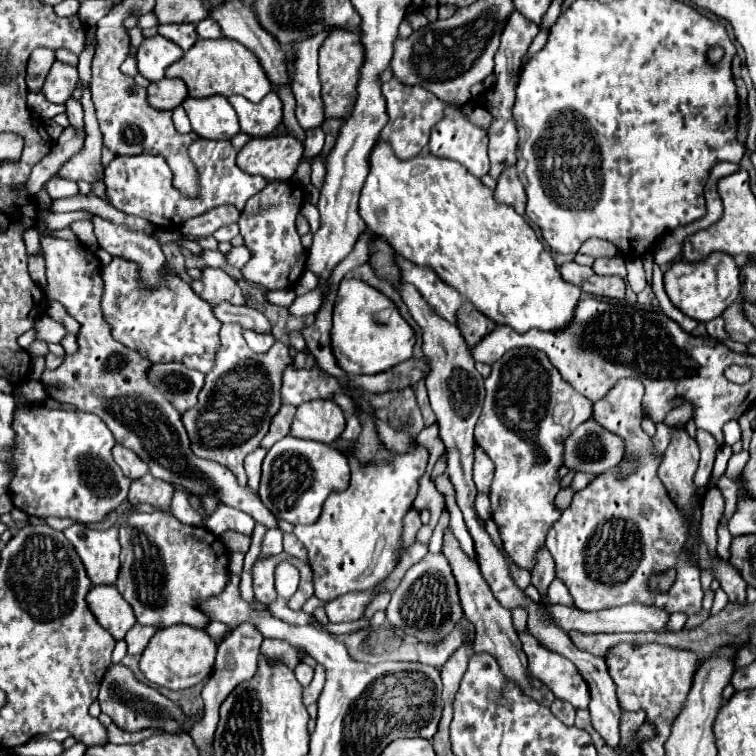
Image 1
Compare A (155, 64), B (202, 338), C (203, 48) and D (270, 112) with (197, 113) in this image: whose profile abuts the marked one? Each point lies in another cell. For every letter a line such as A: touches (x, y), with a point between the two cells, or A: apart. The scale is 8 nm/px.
A: apart
B: apart
C: touches (208, 96)
D: touches (235, 112)

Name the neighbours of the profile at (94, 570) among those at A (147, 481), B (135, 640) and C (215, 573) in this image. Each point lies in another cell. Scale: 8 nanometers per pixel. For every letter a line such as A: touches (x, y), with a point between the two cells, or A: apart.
A: touches (149, 504)
B: apart
C: touches (119, 539)

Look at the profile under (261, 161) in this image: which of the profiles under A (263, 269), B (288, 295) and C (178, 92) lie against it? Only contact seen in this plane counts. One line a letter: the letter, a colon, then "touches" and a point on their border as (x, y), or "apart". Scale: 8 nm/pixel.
A: touches (278, 180)
B: apart
C: apart

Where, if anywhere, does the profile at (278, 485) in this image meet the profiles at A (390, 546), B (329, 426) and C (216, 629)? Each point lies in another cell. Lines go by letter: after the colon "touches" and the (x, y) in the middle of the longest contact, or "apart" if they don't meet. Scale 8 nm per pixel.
A: touches (334, 490)
B: touches (310, 440)
C: apart

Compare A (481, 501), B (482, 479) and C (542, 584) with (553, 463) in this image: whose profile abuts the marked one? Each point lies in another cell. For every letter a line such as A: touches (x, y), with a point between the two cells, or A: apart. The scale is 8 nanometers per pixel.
A: touches (490, 505)
B: touches (491, 460)
C: touches (534, 556)

